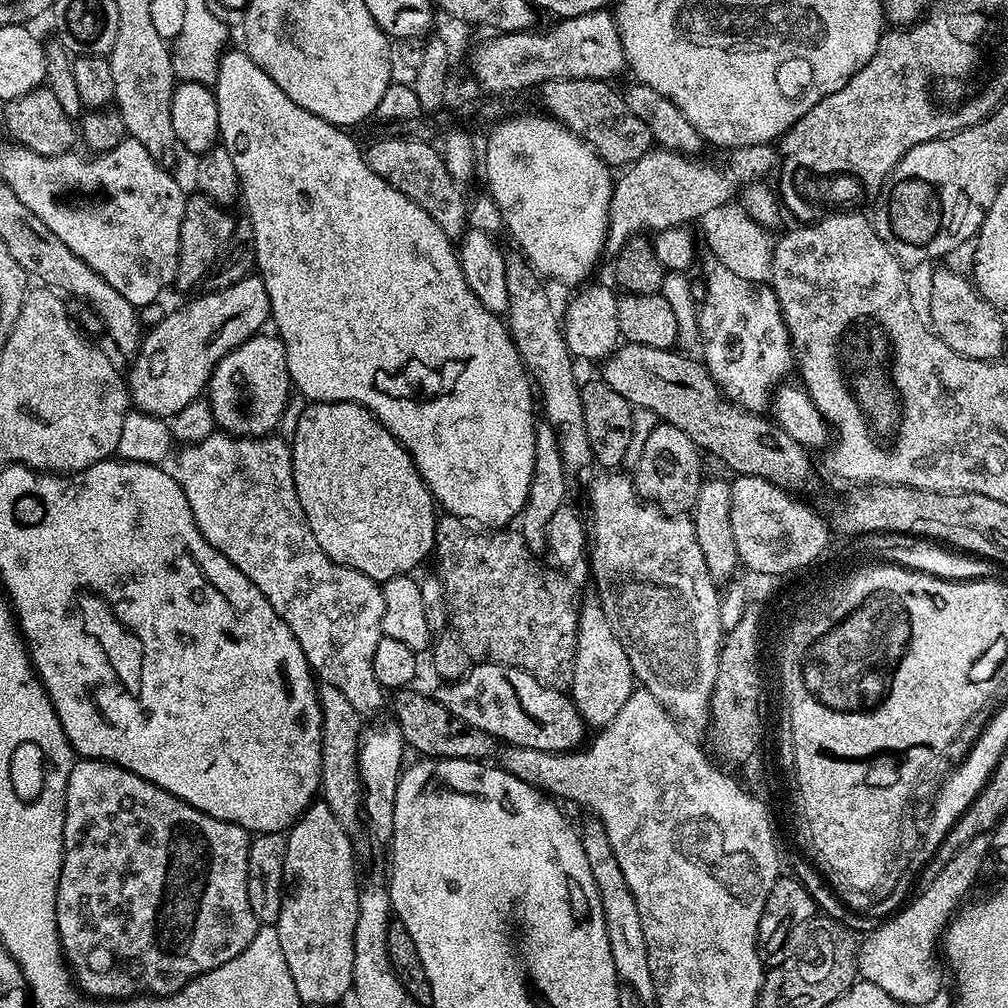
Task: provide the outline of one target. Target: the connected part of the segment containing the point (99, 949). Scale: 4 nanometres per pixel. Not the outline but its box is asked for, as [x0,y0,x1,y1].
[54,758,258,1000]

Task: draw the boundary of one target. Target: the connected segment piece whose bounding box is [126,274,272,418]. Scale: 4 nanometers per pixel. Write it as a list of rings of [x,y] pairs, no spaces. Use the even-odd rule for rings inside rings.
[[[259,274],[244,275],[248,276],[225,283],[225,288],[217,292],[194,297],[189,304],[162,317],[149,332],[147,329],[131,357],[132,369],[126,372],[128,395],[139,411],[167,418],[178,414],[186,402],[201,399],[214,366],[218,366],[230,350],[257,335],[264,323],[269,323],[270,294],[266,294],[262,278]]]

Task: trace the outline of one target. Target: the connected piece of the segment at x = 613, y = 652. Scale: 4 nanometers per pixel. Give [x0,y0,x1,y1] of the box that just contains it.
[570,595,634,729]

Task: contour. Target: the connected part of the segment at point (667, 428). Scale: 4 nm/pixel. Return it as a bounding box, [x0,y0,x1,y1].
[634,423,702,514]

